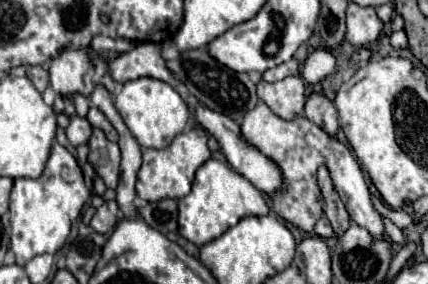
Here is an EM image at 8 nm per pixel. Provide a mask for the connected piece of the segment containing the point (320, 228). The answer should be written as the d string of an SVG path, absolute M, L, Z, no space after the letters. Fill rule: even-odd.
M319 218L317 224L315 224L315 230L313 230L313 232L315 232L319 238L323 238L323 240L335 236L335 234L333 234L333 228L331 228L331 224L329 224L327 218Z

